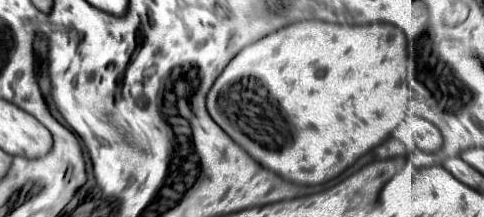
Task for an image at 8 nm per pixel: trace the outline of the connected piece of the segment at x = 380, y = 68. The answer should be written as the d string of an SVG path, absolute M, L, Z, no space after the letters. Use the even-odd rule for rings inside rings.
M301 21L287 25L239 51L239 55L225 67L225 71L213 83L207 95L207 111L213 121L239 145L235 137L235 113L227 115L227 103L219 103L219 93L231 87L231 105L253 101L255 115L259 119L267 117L287 117L291 129L295 129L295 141L287 149L279 149L287 157L287 165L267 165L273 173L281 175L287 181L299 185L319 185L339 177L347 167L351 167L361 155L369 149L383 143L391 131L403 121L407 109L407 37L403 31L389 23L375 25L337 25L323 21ZM239 77L251 77L251 95L249 87L243 87Z

